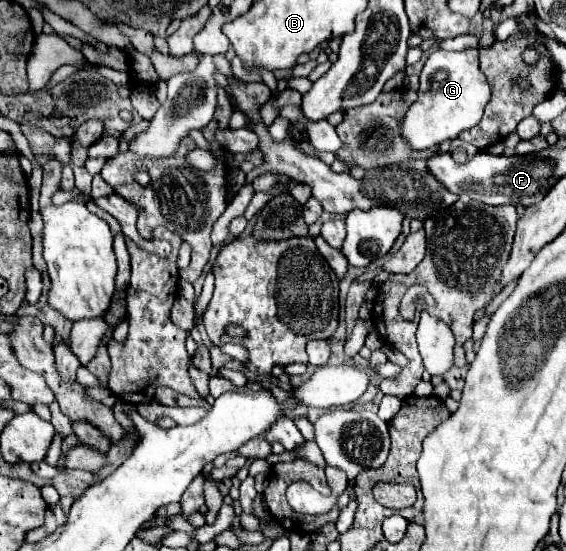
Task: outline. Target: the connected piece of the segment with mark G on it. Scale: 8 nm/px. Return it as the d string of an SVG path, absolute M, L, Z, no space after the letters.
M436 49L426 59L420 73L418 101L408 109L402 121L402 135L414 151L456 139L460 131L474 127L482 119L484 107L490 101L491 89L478 60L478 49L466 49L458 53Z

